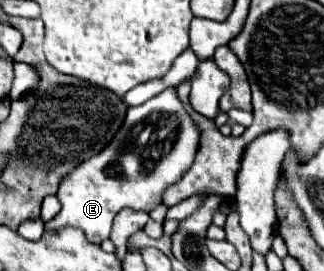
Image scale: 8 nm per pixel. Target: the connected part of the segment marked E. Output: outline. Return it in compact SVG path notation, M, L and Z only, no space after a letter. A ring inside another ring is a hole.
M177 87L161 91L143 105L129 107L115 139L97 155L79 163L73 171L69 171L69 175L65 175L57 191L61 211L45 223L45 231L79 227L91 243L103 243L109 239L113 219L121 209L131 207L149 213L161 205L161 193L183 179L195 159L197 147L199 131L181 103ZM135 125L141 125L141 131L131 135L131 127Z

